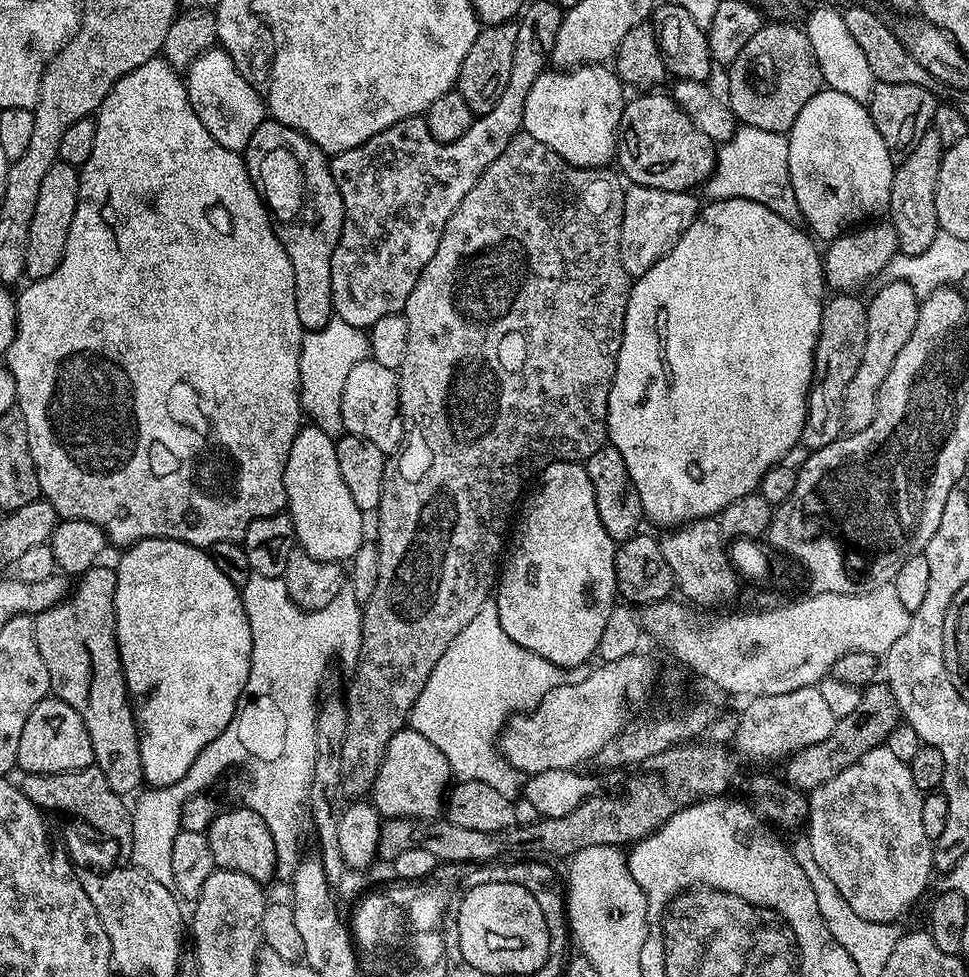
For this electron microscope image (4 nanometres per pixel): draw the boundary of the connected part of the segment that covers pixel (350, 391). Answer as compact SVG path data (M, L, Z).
M371 358L358 362L358 366L350 370L346 386L342 390L342 422L347 435L366 438L366 442L374 442L374 446L378 446L378 450L385 454L395 453L404 441L404 418L400 415L400 378L397 369L382 366L382 362Z

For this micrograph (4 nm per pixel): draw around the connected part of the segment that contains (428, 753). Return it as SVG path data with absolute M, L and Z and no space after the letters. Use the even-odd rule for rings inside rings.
M406 726L394 734L386 746L382 766L378 766L378 774L372 783L370 803L381 817L390 820L407 816L421 822L435 820L444 811L446 793L453 780L446 754L442 754L434 742L429 742L412 727Z

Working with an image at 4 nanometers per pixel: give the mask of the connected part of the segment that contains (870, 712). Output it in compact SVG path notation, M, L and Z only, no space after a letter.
M887 683L869 684L861 691L858 707L837 719L834 730L830 730L830 738L814 742L800 752L793 752L783 761L783 783L789 788L811 794L818 786L822 786L822 782L830 782L830 778L842 774L846 766L854 766L854 762L858 762L858 758L862 758L866 750L881 747L887 741L890 730L894 730L894 726L901 723L901 720L900 707Z

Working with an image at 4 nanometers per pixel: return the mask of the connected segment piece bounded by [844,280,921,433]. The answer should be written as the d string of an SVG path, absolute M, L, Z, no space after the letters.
M888 280L867 301L866 314L866 350L862 350L862 362L858 362L858 370L853 380L846 385L846 402L844 403L844 432L861 432L874 422L874 414L878 410L878 390L882 390L882 382L886 374L890 374L890 366L894 366L894 358L898 358L898 350L906 346L910 334L914 334L914 322L918 322L921 301L916 291L904 280Z

